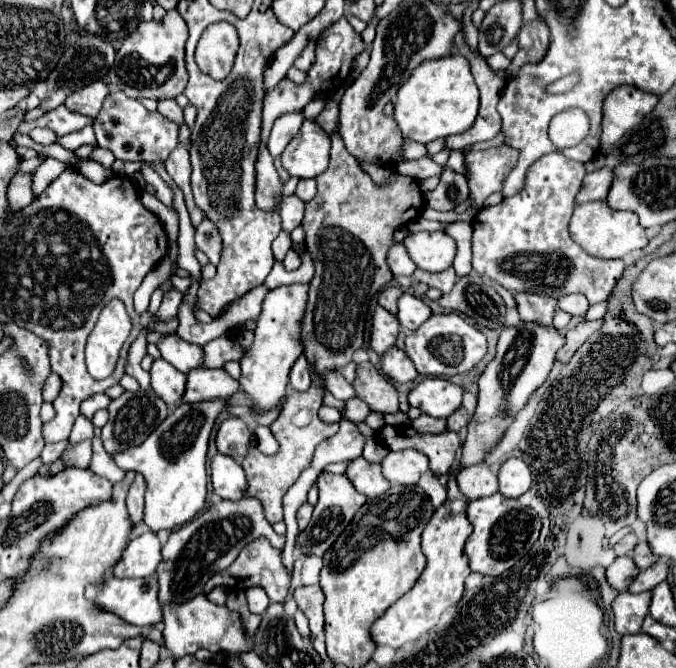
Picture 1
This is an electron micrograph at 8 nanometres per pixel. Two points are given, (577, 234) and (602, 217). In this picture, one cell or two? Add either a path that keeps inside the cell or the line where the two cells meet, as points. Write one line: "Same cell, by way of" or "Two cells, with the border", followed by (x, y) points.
Same cell, by way of (590, 226)

